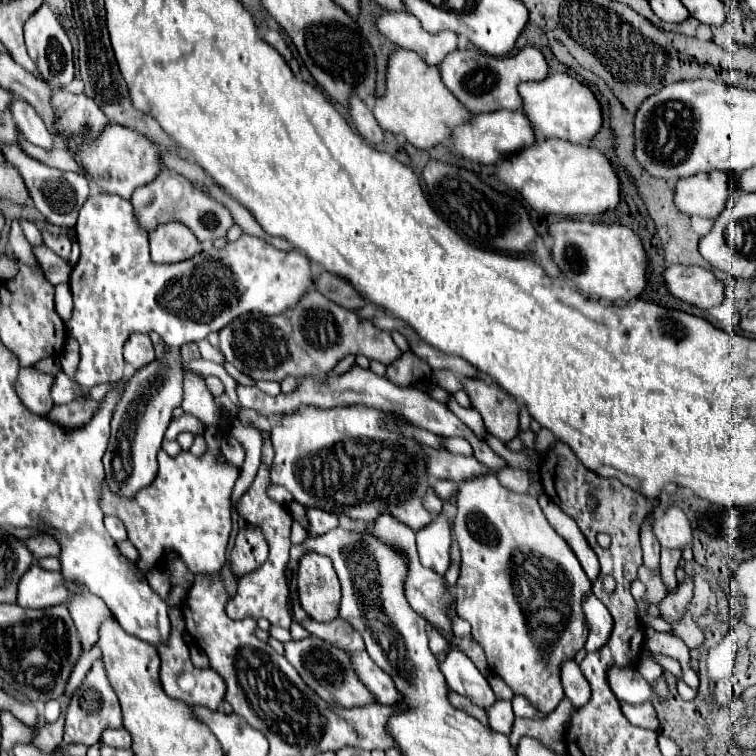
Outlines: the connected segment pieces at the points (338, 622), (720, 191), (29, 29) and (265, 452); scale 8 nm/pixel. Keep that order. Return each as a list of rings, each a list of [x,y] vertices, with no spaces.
[[[335,618],[333,622],[327,622],[327,624],[319,624],[319,622],[313,622],[313,620],[303,620],[301,624],[307,626],[313,636],[317,636],[325,642],[331,642],[337,648],[343,648],[347,652],[365,650],[363,638],[357,634],[357,630],[353,626],[349,626],[341,618]]]
[[[711,170],[709,174],[695,174],[679,180],[675,186],[675,204],[689,216],[717,218],[733,192],[731,174]]]
[[[43,2],[41,10],[37,10],[37,14],[33,14],[33,18],[29,18],[25,22],[25,44],[29,50],[29,56],[37,62],[39,70],[43,72],[45,80],[53,86],[65,86],[73,80],[75,76],[75,68],[73,68],[73,50],[71,50],[71,42],[63,30],[63,26],[59,24],[57,16],[53,14],[53,10],[47,6],[47,2]]]
[[[265,432],[263,433],[263,438],[264,438],[264,444],[263,444],[263,449],[262,449],[262,458],[261,462],[266,464],[269,468],[271,468],[273,458],[274,458],[274,449],[272,446],[271,442],[271,436],[270,433]]]

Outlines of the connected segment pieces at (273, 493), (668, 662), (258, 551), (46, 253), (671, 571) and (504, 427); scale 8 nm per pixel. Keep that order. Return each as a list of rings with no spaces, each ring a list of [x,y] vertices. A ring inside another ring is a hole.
[[[270,483],[267,489],[268,495],[282,505],[288,505],[293,500],[291,493],[281,486]]]
[[[651,654],[661,666],[663,666],[663,670],[669,670],[671,674],[675,674],[675,678],[679,680],[681,678],[681,666],[673,660],[673,658],[665,658],[665,656],[655,656],[655,654]]]
[[[245,524],[239,530],[233,552],[231,552],[233,572],[237,576],[243,576],[243,574],[255,570],[257,566],[263,564],[267,550],[269,550],[269,544],[265,542],[265,536],[261,534],[261,530],[253,524]]]
[[[41,246],[41,248],[33,248],[43,272],[45,272],[45,278],[55,286],[55,284],[61,284],[61,282],[67,282],[69,280],[69,274],[71,274],[71,266],[59,258],[55,252],[51,252],[49,248]]]
[[[661,548],[661,574],[665,580],[665,586],[669,586],[669,592],[675,590],[678,584],[675,578],[675,568],[681,560],[681,550],[669,550],[669,548]]]
[[[463,378],[465,392],[473,408],[483,416],[487,432],[503,442],[511,442],[519,434],[519,408],[501,386],[479,378]]]

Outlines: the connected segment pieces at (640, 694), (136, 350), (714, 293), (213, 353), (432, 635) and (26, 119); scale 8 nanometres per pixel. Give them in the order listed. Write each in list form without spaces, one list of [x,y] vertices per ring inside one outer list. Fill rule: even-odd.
[[[611,668],[609,684],[611,684],[613,694],[621,702],[643,704],[643,702],[651,700],[651,696],[653,696],[651,684],[633,668]]]
[[[131,334],[129,340],[125,342],[123,354],[125,354],[125,362],[129,362],[133,368],[141,368],[155,358],[155,350],[147,334]]]
[[[669,266],[665,272],[665,282],[673,296],[697,306],[715,308],[725,304],[725,284],[707,268],[701,266]]]
[[[201,340],[201,342],[199,342],[199,350],[201,350],[201,356],[203,356],[205,360],[217,362],[217,364],[223,364],[223,362],[225,362],[223,354],[221,354],[217,348],[213,348],[213,346],[209,344],[209,340]]]
[[[432,629],[429,633],[429,648],[434,655],[443,652],[447,648],[447,642],[443,636],[436,630]]]
[[[15,100],[11,104],[11,112],[13,112],[13,118],[15,118],[19,130],[31,144],[35,144],[47,152],[53,150],[53,136],[49,134],[49,130],[45,130],[45,124],[41,122],[41,118],[37,118],[37,112],[33,110],[33,106],[29,106],[27,102]]]

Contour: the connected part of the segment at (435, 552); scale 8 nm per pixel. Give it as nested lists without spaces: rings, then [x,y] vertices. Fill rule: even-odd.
[[[445,512],[437,514],[429,526],[417,530],[417,552],[425,568],[445,574],[449,568],[449,548],[451,548],[451,522]]]

